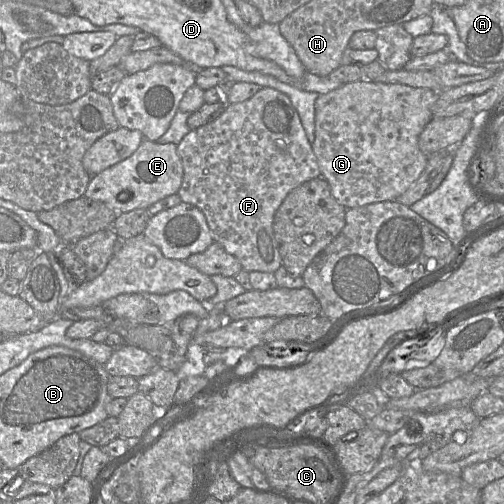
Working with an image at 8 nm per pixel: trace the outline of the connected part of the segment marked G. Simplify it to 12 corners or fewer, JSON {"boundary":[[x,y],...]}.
{"boundary":[[364,78],[315,102],[321,177],[349,209],[428,161],[440,91]]}

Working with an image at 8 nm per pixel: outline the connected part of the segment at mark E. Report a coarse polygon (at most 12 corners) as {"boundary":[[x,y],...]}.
{"boundary":[[144,140],[84,196],[118,213],[178,193],[177,145]]}

